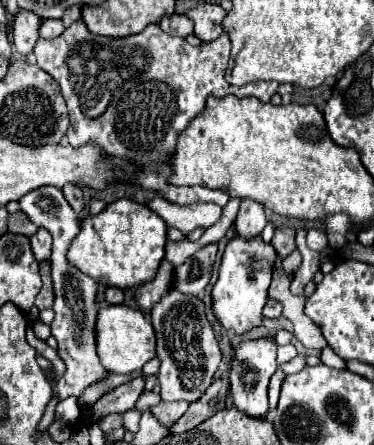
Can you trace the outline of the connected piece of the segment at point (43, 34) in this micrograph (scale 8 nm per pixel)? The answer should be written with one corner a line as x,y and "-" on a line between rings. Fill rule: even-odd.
42,20
40,24
40,38
54,38
54,36
60,36
64,30
64,24
62,20

